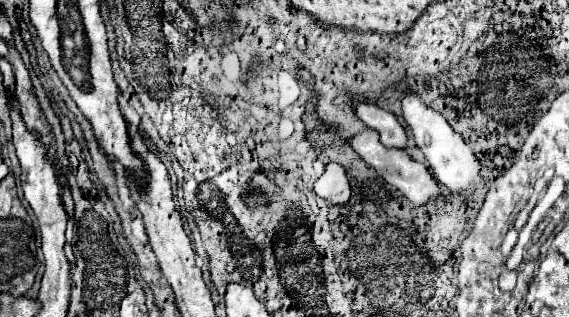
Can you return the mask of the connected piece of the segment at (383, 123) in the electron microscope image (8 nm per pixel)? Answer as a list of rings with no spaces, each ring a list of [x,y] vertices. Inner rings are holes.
[[[355,103],[355,115],[369,127],[381,135],[381,143],[385,147],[407,147],[407,133],[393,113],[373,105],[373,103]]]

